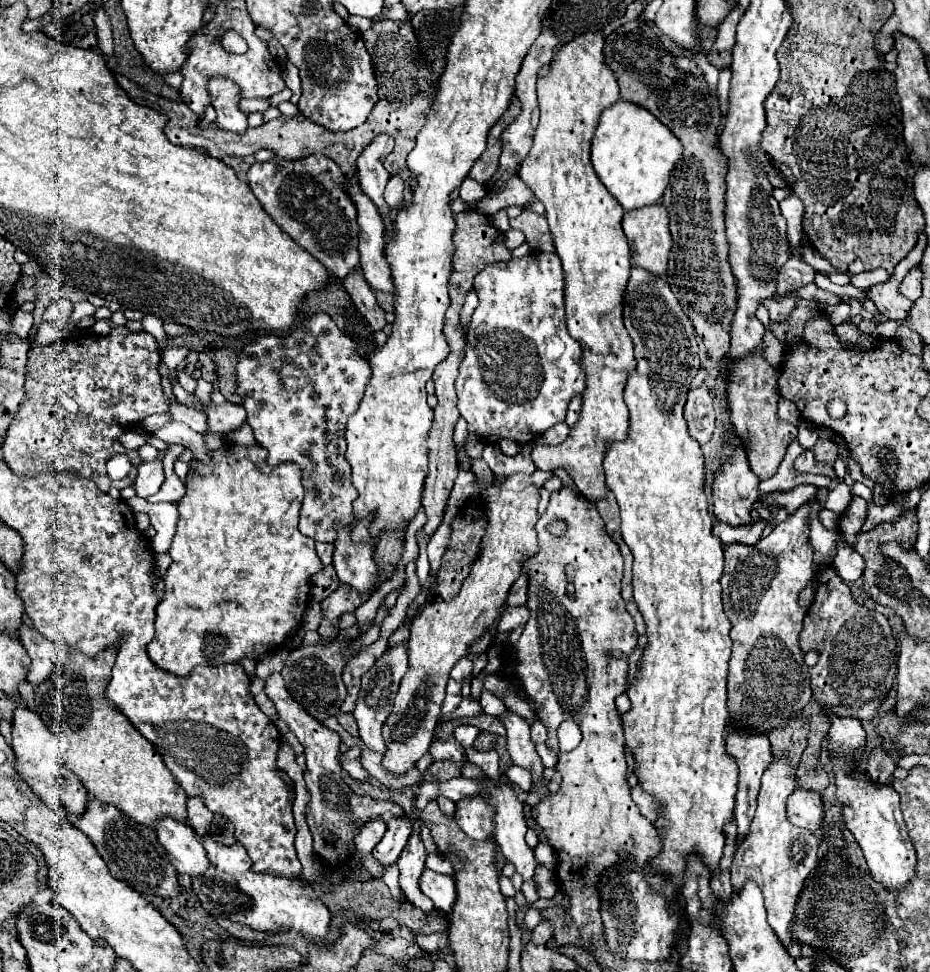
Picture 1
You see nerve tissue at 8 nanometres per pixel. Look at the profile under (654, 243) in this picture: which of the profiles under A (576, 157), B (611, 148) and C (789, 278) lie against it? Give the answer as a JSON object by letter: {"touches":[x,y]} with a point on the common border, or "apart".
{"A":{"touches":[627,239]},"B":{"touches":[643,206]},"C":"apart"}

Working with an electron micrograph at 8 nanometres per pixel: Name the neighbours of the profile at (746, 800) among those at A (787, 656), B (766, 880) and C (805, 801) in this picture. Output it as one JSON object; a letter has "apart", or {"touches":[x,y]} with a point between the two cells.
{"A":{"touches":[747,733]},"B":{"touches":[755,804]},"C":"apart"}

